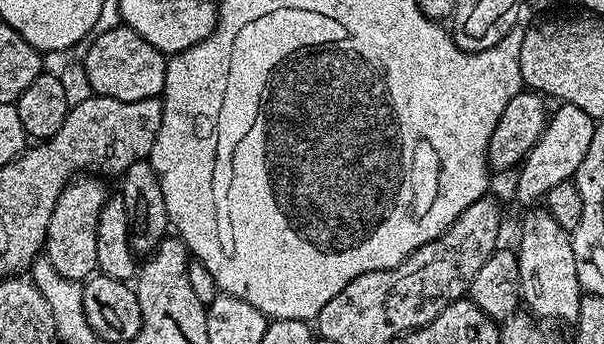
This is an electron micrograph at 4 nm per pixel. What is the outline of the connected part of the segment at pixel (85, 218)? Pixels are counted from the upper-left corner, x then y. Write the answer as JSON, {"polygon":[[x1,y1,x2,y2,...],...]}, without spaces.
{"polygon":[[94,175,75,179,67,185,66,190,56,199,52,219,48,219,44,259,56,267,64,279,79,283,95,276,98,260,96,259,96,227,100,223,100,213,108,200,105,180]]}

